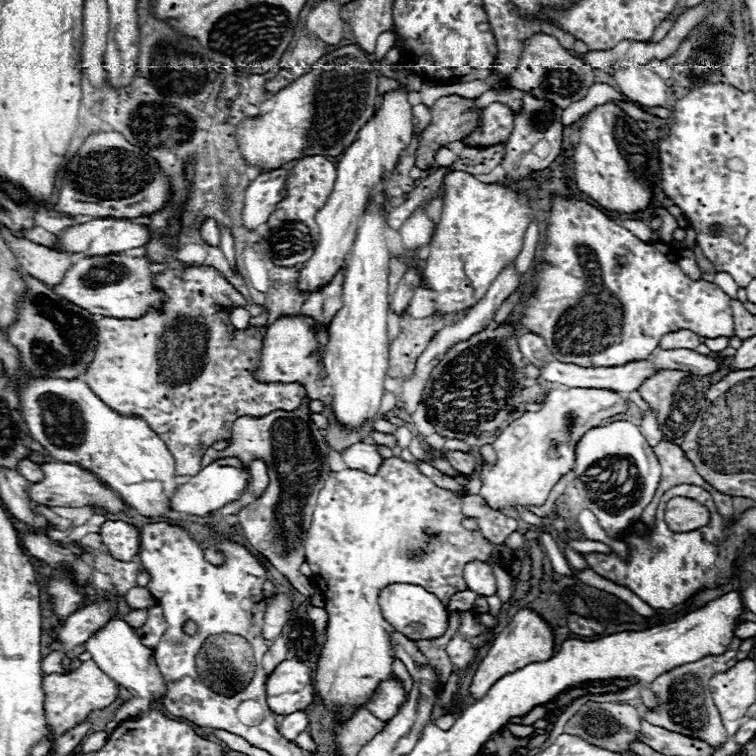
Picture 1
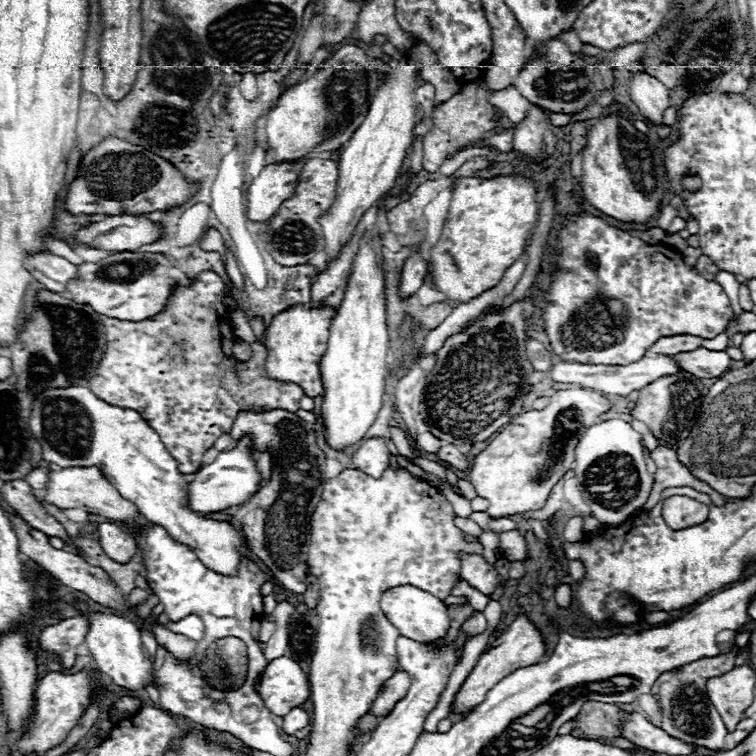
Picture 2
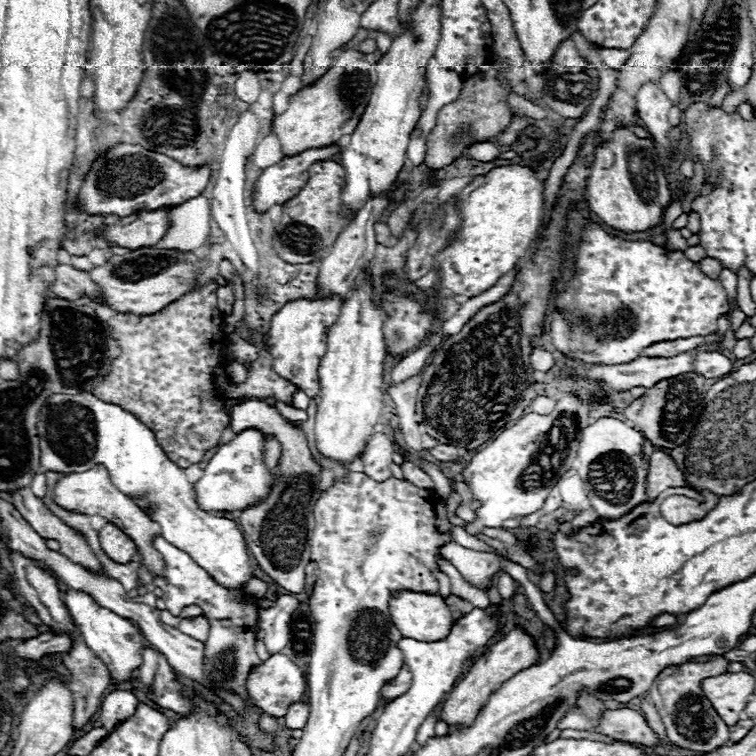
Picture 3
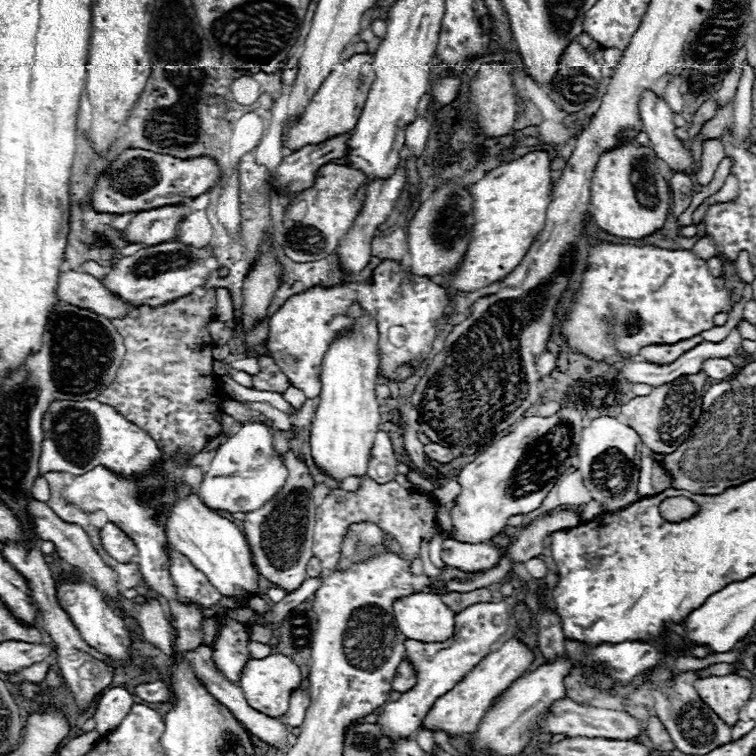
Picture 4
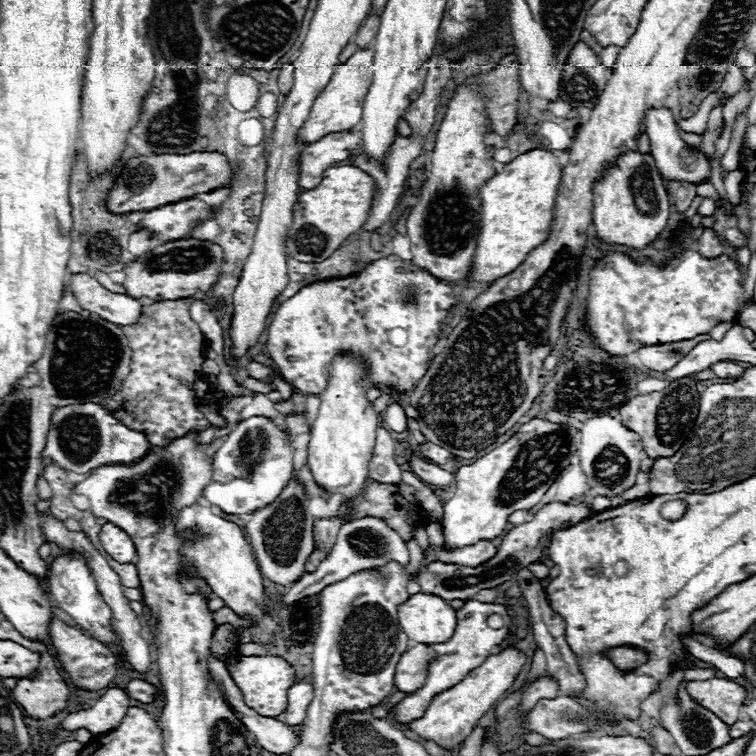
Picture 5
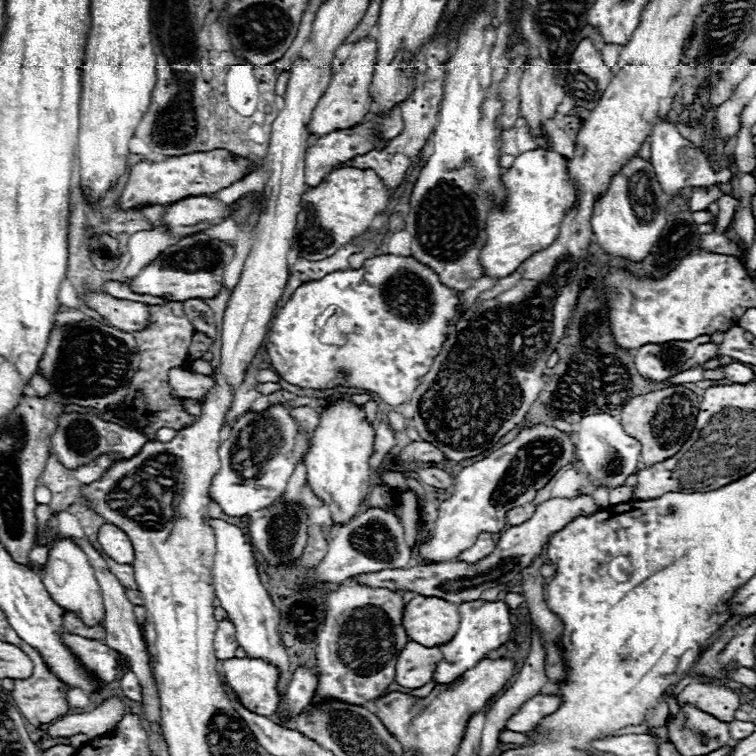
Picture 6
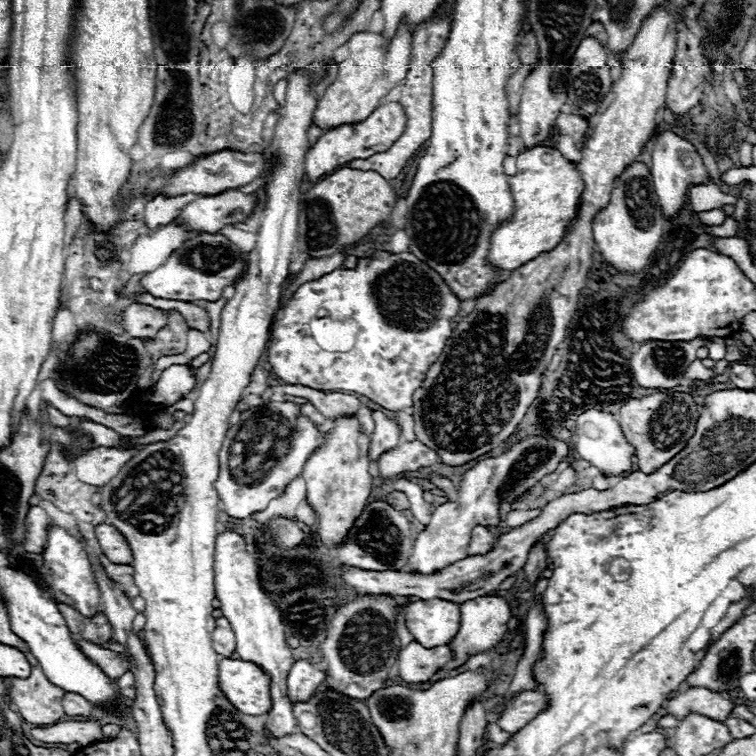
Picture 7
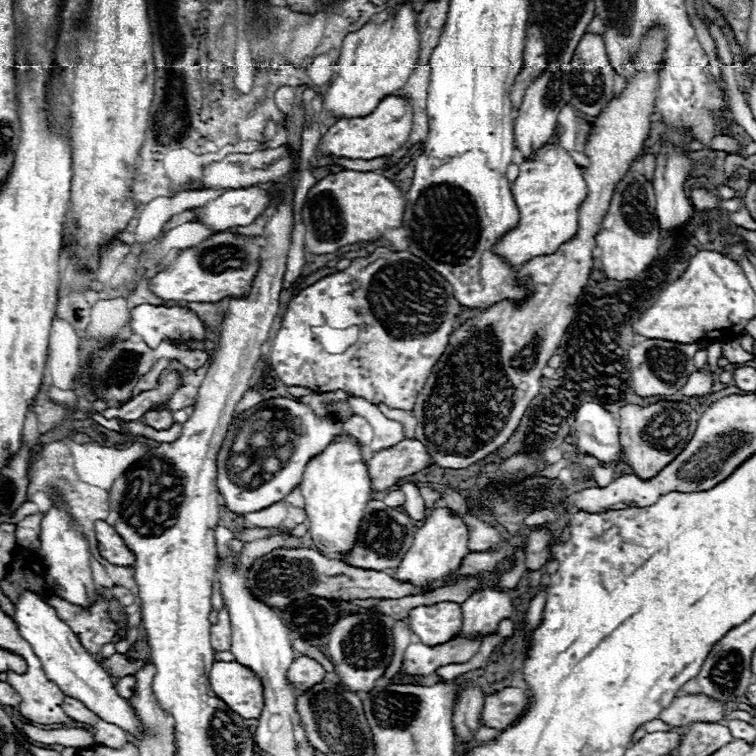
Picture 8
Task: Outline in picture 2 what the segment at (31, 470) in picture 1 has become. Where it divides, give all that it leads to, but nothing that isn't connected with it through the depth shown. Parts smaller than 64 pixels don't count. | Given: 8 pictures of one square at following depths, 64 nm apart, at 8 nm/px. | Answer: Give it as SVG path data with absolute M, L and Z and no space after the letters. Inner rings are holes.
M36 468L36 470L32 470L32 472L26 476L26 482L28 482L34 490L42 490L42 488L46 486L46 480L48 480L48 476L46 476L46 472L44 472L42 468Z

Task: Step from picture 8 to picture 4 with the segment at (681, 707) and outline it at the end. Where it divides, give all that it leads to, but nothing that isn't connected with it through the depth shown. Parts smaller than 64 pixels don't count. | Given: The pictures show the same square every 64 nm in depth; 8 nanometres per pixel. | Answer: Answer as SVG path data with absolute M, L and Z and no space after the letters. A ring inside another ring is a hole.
M738 674L700 678L694 682L694 688L698 688L702 700L730 726L738 722L738 712L752 696L752 682Z

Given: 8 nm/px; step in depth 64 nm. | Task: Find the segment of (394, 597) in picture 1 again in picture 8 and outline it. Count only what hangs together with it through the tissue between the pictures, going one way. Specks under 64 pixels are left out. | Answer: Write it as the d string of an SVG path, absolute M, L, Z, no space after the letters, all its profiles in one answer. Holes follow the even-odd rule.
M438 602L432 606L416 606L408 612L410 630L426 646L450 642L462 628L462 612L456 602Z

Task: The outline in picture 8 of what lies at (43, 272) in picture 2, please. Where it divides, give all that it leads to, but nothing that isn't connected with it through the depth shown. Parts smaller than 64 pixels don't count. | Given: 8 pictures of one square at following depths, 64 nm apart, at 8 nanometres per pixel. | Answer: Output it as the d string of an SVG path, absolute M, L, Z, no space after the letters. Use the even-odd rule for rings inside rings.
M140 304L130 310L130 330L150 348L156 348L164 338L180 338L182 342L196 338L206 340L208 350L216 348L212 330L188 308Z

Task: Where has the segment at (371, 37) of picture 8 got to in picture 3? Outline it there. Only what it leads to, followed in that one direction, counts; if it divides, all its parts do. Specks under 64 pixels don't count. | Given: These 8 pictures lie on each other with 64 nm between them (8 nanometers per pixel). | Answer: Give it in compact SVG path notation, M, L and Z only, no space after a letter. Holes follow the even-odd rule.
M352 48L344 50L322 78L318 78L312 86L300 88L296 94L292 94L284 114L280 114L272 120L272 132L278 136L278 140L282 144L282 154L284 156L296 156L296 154L310 150L310 148L332 146L342 136L352 134L360 122L360 116L362 116L366 104L368 104L370 86L374 86L374 66L368 62L368 56L364 56L362 52L356 52Z

